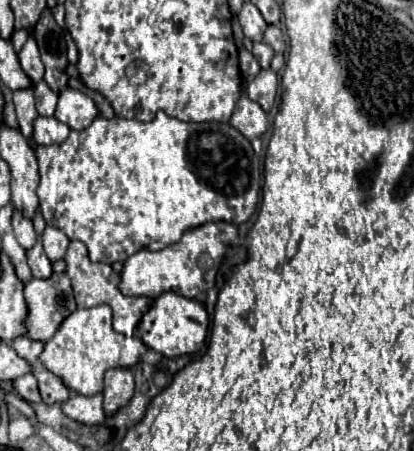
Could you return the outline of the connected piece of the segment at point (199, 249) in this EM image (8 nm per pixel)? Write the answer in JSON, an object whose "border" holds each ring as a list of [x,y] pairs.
{"border":[[[207,223],[203,227],[187,231],[183,239],[171,247],[165,247],[161,251],[143,249],[125,261],[119,289],[125,295],[147,295],[153,299],[161,293],[177,291],[187,299],[195,299],[215,285],[215,277],[219,267],[223,265],[227,243],[229,247],[235,245],[237,237],[239,231],[231,223]]]}

